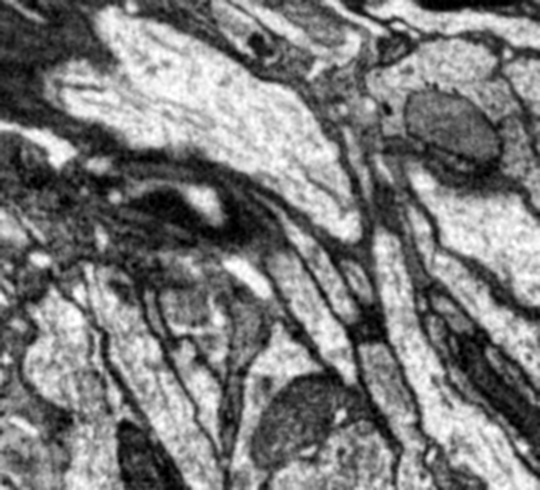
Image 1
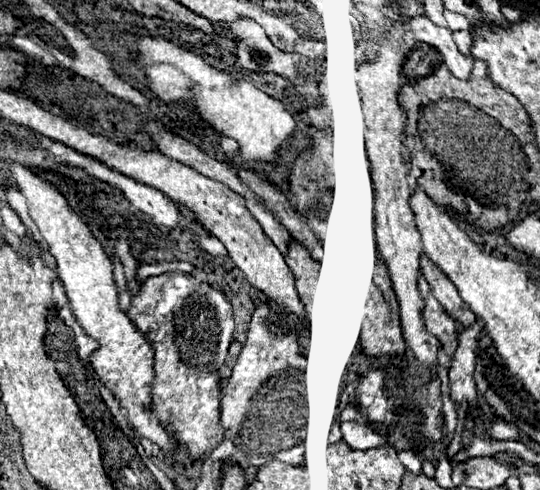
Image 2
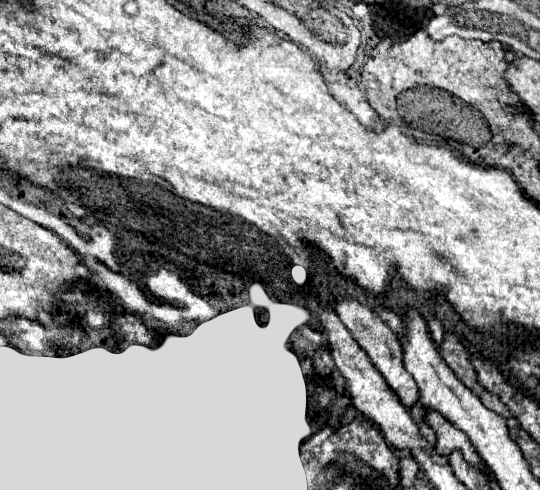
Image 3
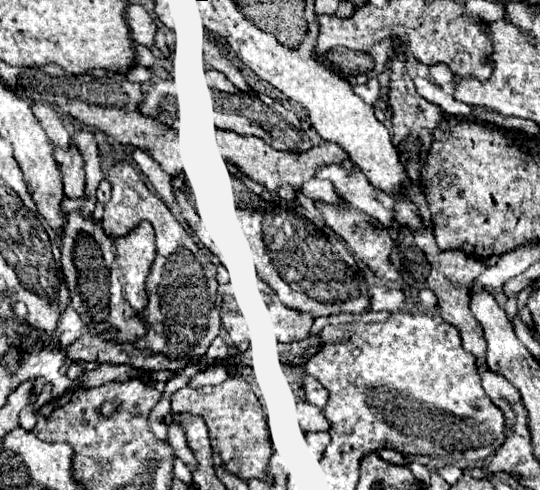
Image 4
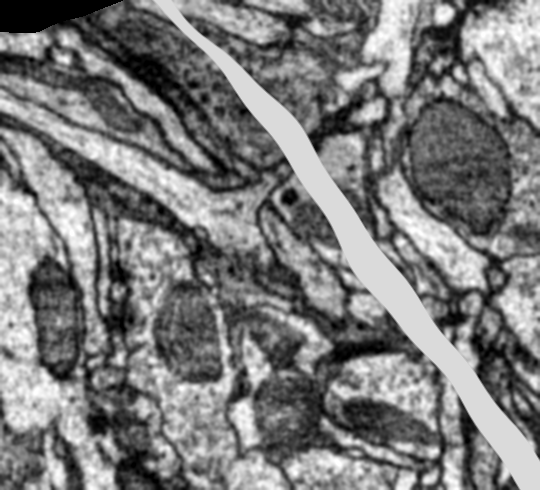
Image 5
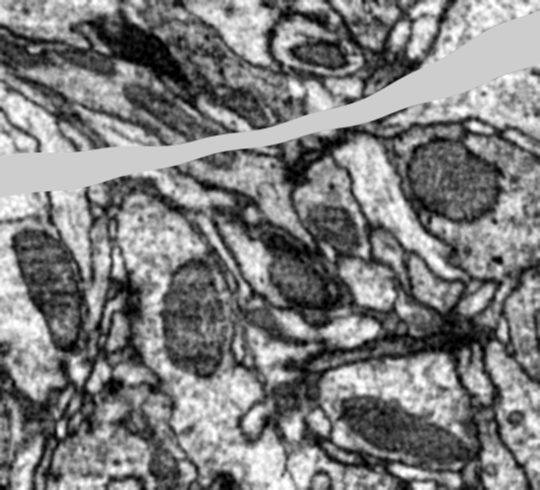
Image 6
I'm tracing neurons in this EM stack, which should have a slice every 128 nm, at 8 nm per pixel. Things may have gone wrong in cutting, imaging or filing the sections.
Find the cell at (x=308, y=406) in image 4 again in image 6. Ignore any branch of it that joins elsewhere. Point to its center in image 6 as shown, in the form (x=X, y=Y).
(x=339, y=455)

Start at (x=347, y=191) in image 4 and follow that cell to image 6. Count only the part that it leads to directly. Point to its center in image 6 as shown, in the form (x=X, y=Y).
(x=386, y=250)

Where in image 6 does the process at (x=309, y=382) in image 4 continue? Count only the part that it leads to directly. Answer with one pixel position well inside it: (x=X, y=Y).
(x=321, y=425)

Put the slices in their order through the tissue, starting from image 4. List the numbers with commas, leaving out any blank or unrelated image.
4, 6, 5, 2, 1, 3

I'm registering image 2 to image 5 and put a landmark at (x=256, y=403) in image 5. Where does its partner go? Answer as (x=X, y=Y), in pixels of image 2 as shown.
(x=248, y=397)

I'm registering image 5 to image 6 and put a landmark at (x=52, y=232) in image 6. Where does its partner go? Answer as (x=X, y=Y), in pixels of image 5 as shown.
(x=47, y=222)

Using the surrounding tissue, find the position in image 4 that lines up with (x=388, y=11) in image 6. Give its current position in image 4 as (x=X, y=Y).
(x=396, y=22)

